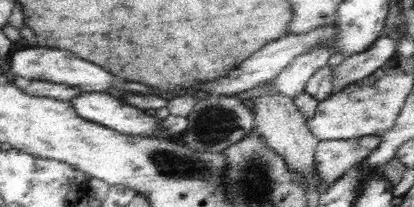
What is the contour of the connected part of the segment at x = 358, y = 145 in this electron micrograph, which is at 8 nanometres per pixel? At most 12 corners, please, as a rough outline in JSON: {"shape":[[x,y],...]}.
{"shape":[[381,136],[319,141],[318,188],[330,187],[378,147]]}

